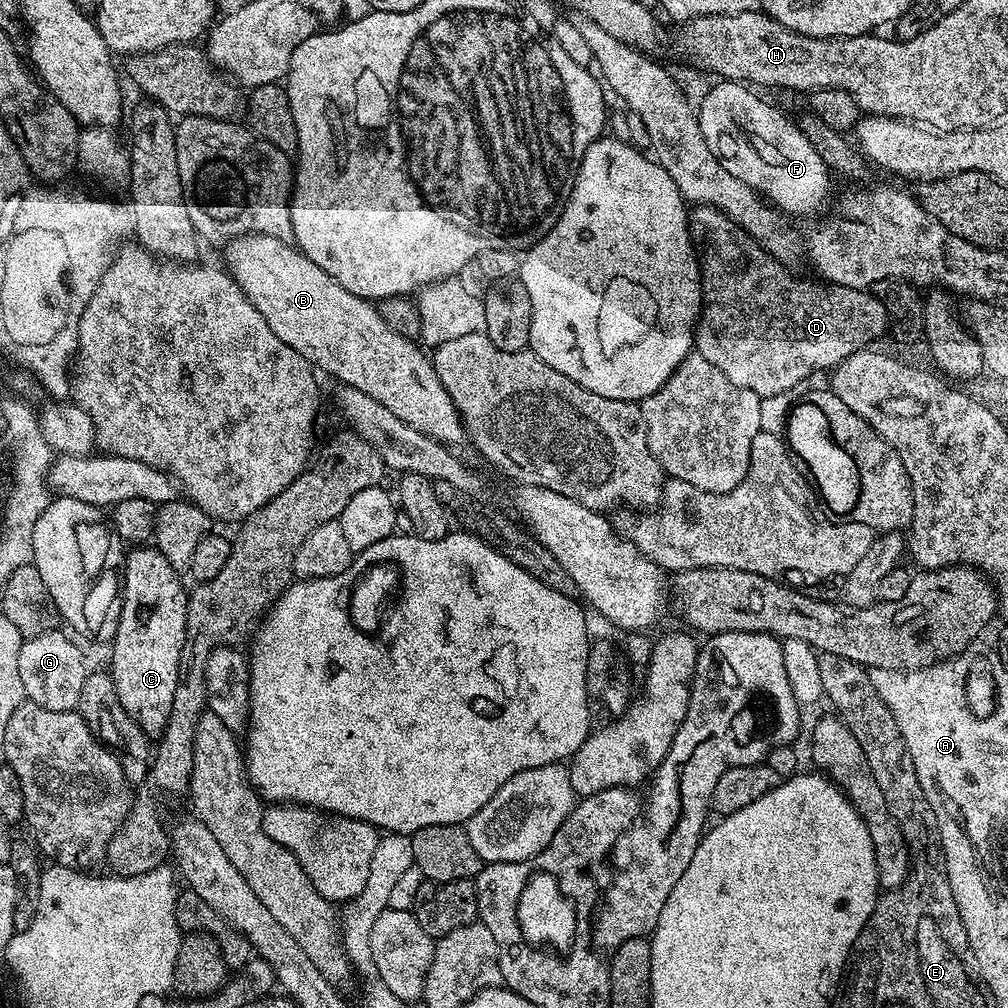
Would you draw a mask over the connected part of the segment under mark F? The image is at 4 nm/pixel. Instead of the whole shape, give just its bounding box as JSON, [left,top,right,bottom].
[698,80,832,214]

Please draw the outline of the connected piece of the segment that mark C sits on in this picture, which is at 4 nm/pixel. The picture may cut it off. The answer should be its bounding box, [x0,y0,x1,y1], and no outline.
[110,546,188,738]

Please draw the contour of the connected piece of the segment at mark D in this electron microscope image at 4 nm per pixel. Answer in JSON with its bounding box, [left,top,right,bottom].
[688,205,889,398]

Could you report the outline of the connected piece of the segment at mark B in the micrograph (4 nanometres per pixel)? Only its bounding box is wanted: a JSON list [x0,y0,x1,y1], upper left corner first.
[223,236,465,446]

